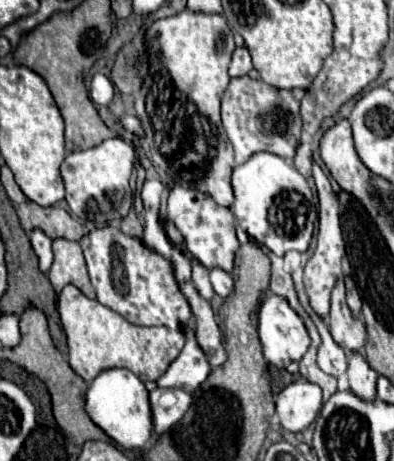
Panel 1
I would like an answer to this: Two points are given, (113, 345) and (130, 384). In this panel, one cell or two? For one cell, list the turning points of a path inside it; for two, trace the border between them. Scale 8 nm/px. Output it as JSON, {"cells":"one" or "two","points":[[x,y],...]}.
{"cells":"two","points":[[88,385],[103,370],[110,370],[111,368],[127,368],[127,370],[131,370],[133,374],[136,374],[141,380],[145,381]]}

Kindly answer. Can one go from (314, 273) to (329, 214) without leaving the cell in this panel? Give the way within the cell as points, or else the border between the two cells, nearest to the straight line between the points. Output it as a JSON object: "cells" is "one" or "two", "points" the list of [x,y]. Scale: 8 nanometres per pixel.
{"cells":"one","points":[[316,275],[328,268]]}

